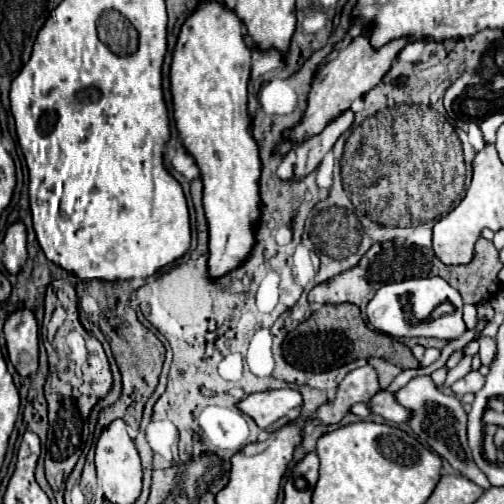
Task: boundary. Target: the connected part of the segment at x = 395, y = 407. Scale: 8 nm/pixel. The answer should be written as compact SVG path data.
M387 390L377 392L377 394L367 402L367 406L371 408L373 414L379 414L379 416L383 416L385 420L391 420L391 422L395 422L395 424L401 424L401 422L407 422L407 420L409 420L409 412L407 412L403 406L399 406L399 404L395 402L395 398L391 396L391 392L387 392Z

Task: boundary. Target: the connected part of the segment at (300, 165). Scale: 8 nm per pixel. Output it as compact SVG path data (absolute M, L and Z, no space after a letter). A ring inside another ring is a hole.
M347 110L335 122L331 122L321 134L317 134L313 138L307 138L301 146L297 146L295 148L297 160L295 160L293 180L303 180L303 176L307 176L313 170L317 170L317 166L321 164L321 160L325 158L325 154L333 148L333 144L337 142L337 138L345 130L349 130L351 122L353 122L353 112Z

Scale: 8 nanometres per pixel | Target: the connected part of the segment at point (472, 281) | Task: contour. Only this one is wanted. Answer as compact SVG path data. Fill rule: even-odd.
M481 236L477 240L471 264L463 266L441 264L441 274L453 288L459 290L465 304L477 304L491 300L499 292L501 282L497 278L497 272L501 268L503 262L499 258L497 248L493 246L493 242Z

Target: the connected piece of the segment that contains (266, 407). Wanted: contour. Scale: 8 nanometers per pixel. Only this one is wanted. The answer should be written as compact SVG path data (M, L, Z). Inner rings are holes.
M265 390L253 392L237 402L237 408L251 416L259 428L267 428L281 416L287 416L293 408L301 406L301 394L297 390Z

